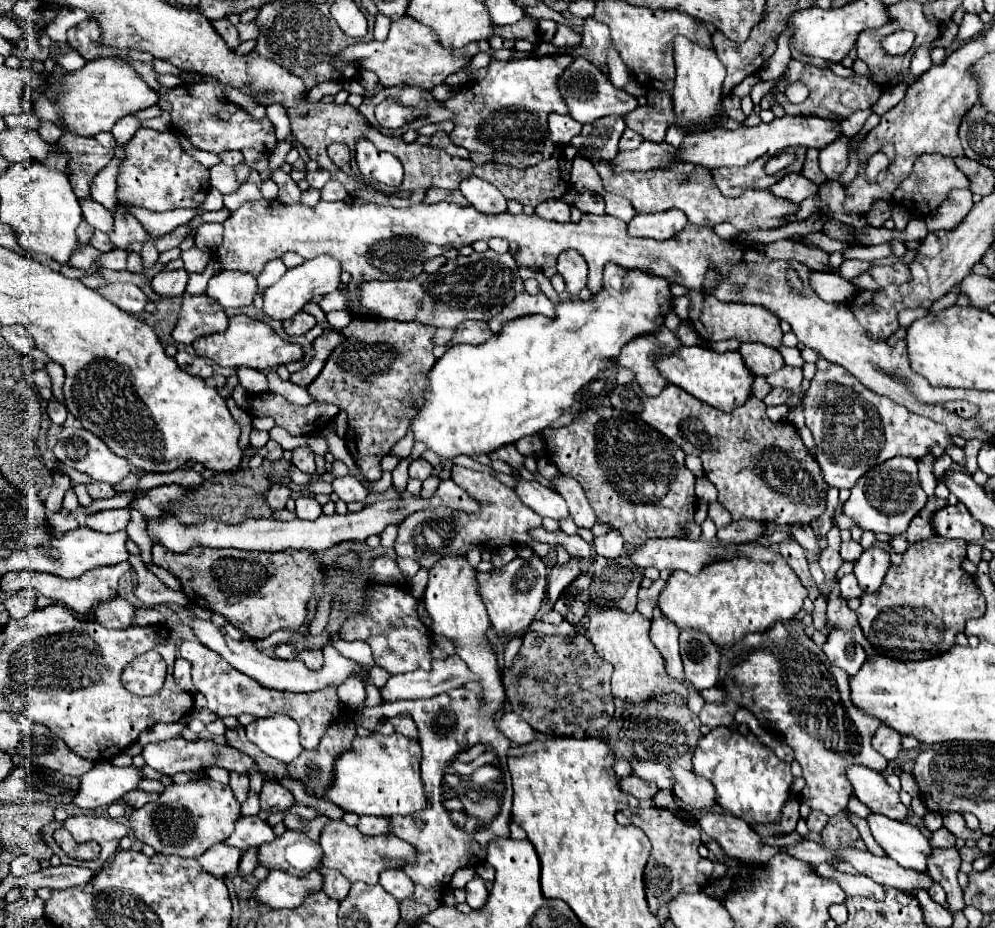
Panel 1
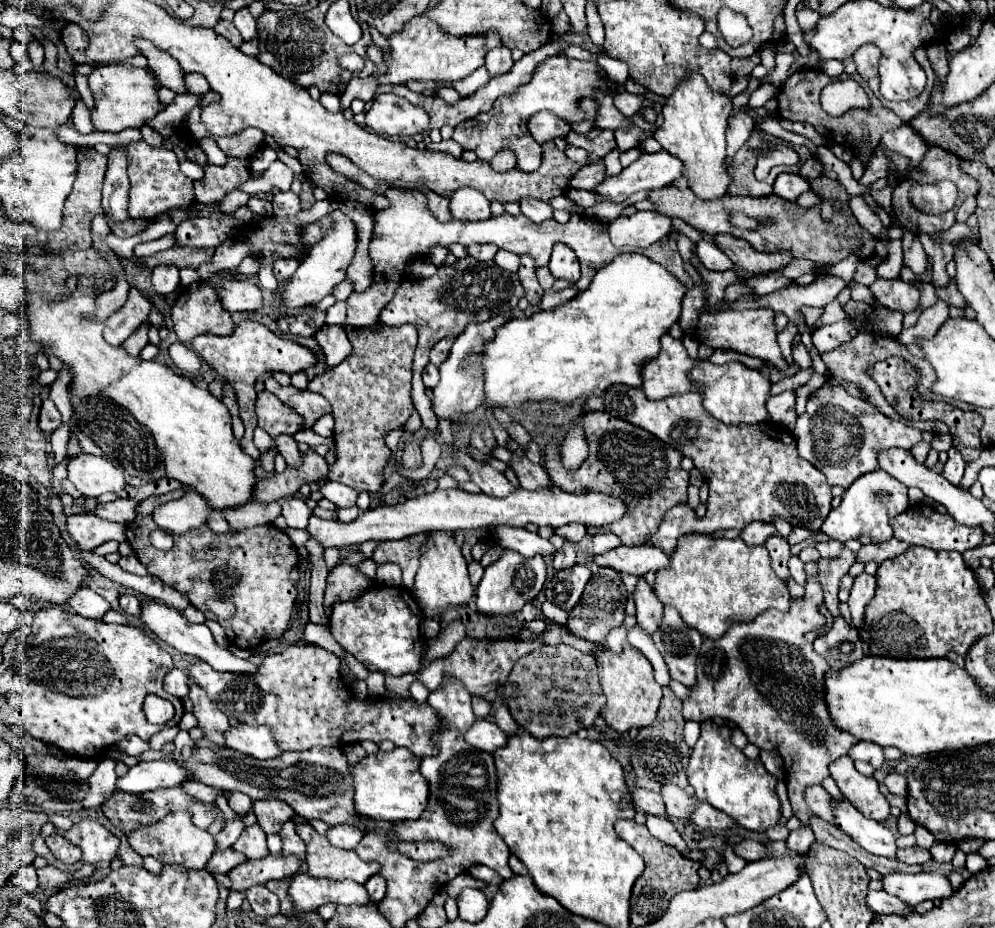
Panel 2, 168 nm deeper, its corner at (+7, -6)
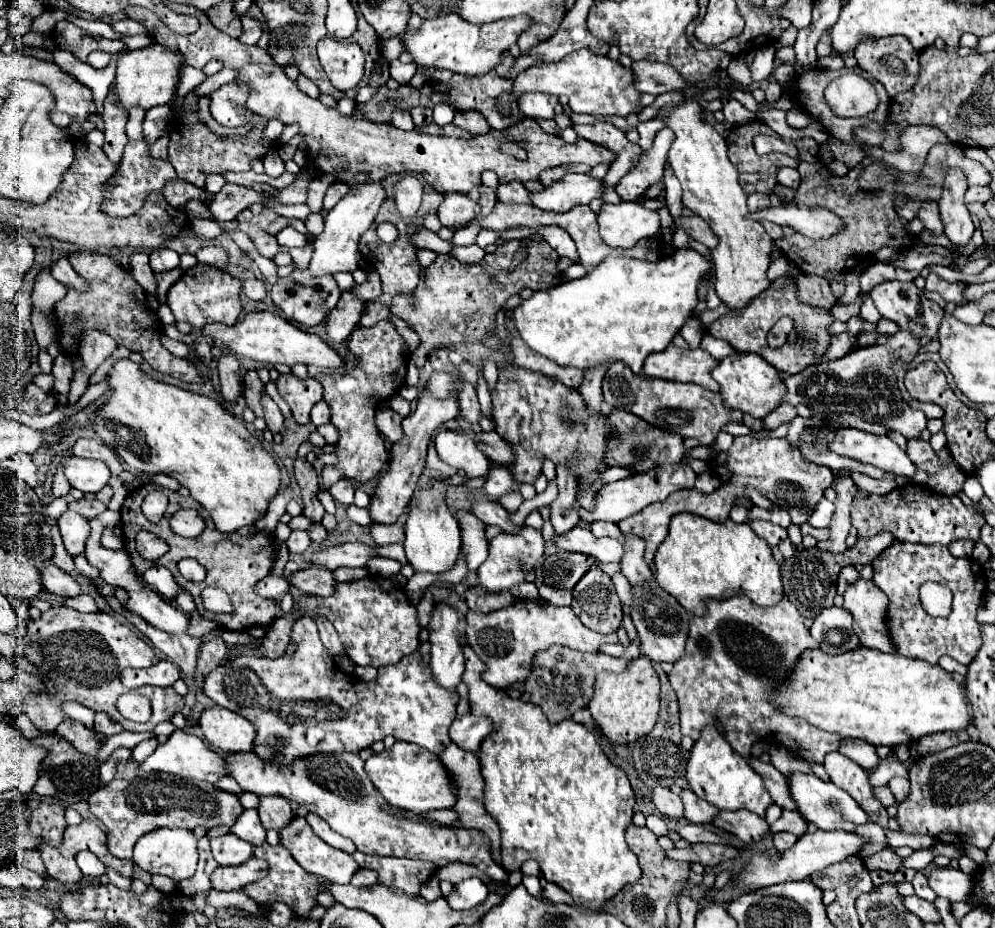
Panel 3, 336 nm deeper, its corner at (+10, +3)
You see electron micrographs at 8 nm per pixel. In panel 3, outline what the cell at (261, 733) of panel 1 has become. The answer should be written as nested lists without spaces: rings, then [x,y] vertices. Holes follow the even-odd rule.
[[[213,705],[199,715],[199,727],[205,739],[223,753],[243,753],[253,749],[255,727],[241,715]]]

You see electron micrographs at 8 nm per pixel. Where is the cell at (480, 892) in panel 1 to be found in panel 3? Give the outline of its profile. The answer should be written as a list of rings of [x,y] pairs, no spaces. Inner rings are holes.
[[[473,877],[473,879],[465,879],[463,883],[453,885],[453,891],[449,895],[445,895],[445,899],[451,909],[463,911],[463,909],[471,909],[471,907],[481,905],[487,895],[489,895],[487,885],[481,879]]]

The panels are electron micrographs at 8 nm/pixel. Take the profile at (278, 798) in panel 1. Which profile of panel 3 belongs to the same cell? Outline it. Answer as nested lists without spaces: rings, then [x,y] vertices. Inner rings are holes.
[[[279,795],[261,797],[261,805],[259,805],[257,811],[259,811],[263,827],[265,829],[275,829],[275,831],[287,827],[293,821],[293,817],[295,817],[293,811],[291,811],[289,801],[285,801]]]

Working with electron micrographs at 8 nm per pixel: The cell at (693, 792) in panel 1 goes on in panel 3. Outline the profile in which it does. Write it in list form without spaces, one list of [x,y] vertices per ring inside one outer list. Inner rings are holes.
[[[721,811],[719,817],[713,821],[715,827],[735,835],[743,843],[759,841],[763,835],[769,833],[769,823],[751,811]]]

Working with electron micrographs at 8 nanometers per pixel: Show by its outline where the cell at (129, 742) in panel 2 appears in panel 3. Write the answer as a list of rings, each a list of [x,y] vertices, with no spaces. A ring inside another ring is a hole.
[[[97,713],[97,715],[95,715],[95,731],[103,733],[103,735],[115,735],[115,733],[119,733],[121,729],[123,729],[123,727],[121,727],[117,721],[109,719],[109,715],[105,715],[105,713]]]

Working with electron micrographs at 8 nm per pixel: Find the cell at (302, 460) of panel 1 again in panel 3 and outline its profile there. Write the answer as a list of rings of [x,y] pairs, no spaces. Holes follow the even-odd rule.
[[[263,393],[261,395],[261,401],[263,401],[263,411],[265,411],[265,421],[267,421],[267,427],[273,431],[273,433],[281,433],[283,431],[283,415],[277,407],[277,403],[267,395]]]

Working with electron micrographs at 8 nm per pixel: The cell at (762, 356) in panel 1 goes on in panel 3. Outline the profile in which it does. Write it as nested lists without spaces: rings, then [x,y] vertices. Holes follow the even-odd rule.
[[[707,333],[703,335],[699,347],[705,349],[707,353],[711,353],[715,359],[725,359],[727,355],[733,353],[733,347],[731,347],[729,343],[725,343],[725,341],[721,341],[721,339],[713,339],[713,337],[707,335]]]

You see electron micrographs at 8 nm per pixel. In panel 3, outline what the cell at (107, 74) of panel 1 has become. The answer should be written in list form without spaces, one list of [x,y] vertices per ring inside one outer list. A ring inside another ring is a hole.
[[[151,43],[145,49],[127,51],[117,59],[117,99],[123,109],[131,109],[133,105],[143,107],[149,111],[157,105],[167,105],[173,101],[173,91],[177,91],[181,67],[185,65],[185,59],[181,55],[173,55],[167,47],[161,47],[159,43]]]

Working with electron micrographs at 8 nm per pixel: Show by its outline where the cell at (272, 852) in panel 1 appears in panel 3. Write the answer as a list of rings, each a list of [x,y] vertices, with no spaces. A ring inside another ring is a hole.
[[[251,857],[243,865],[235,867],[217,867],[211,873],[211,887],[217,891],[239,891],[245,885],[263,879],[267,875],[267,863]]]

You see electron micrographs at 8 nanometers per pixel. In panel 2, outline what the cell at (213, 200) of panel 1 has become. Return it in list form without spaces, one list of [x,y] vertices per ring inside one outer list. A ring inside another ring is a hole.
[[[132,284],[126,304],[106,320],[104,338],[110,344],[122,344],[142,322],[146,322],[152,302]]]

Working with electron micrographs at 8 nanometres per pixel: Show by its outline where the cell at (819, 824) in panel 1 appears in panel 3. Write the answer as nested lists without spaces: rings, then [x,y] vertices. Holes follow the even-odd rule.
[[[775,833],[773,835],[773,843],[775,843],[777,851],[787,851],[789,847],[793,847],[795,841],[797,841],[797,837],[791,833]]]

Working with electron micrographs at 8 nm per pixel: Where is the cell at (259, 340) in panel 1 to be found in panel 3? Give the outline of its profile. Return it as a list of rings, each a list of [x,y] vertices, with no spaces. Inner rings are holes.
[[[255,311],[255,313],[247,313],[243,321],[235,323],[235,325],[223,325],[223,323],[211,323],[205,325],[201,329],[203,335],[209,335],[215,343],[217,349],[231,349],[237,355],[255,359],[255,361],[267,361],[267,363],[283,363],[283,365],[317,365],[317,367],[341,367],[345,361],[343,357],[329,347],[325,341],[321,341],[321,337],[313,335],[313,333],[305,333],[301,329],[297,329],[295,325],[291,325],[289,321],[285,321],[283,317],[269,313],[269,311]]]

